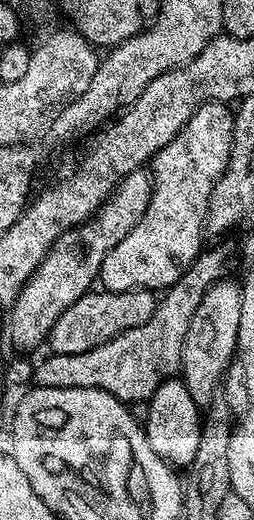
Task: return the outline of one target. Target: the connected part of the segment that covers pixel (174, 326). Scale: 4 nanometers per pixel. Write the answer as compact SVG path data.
M217 241L214 247L206 246L197 259L183 273L181 280L173 287L168 288L161 298L158 298L157 307L151 317L143 325L135 325L135 329L127 329L111 341L103 345L95 345L95 349L87 349L87 353L52 353L46 354L46 359L37 359L33 369L32 382L38 387L54 387L55 389L99 389L111 393L115 398L126 405L133 403L144 404L159 389L165 379L176 376L181 369L181 354L183 341L187 337L187 329L191 329L191 317L195 317L195 309L199 309L199 301L203 301L203 293L219 279L226 278L225 270L233 259L233 247L229 243Z

